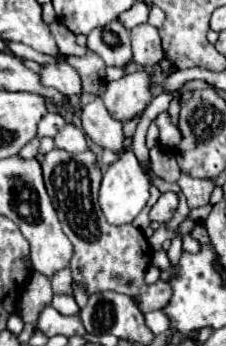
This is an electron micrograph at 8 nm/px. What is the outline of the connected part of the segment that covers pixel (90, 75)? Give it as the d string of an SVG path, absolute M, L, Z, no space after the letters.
M88 51L86 57L66 57L66 61L78 71L84 93L96 93L104 85L106 63L96 53Z

